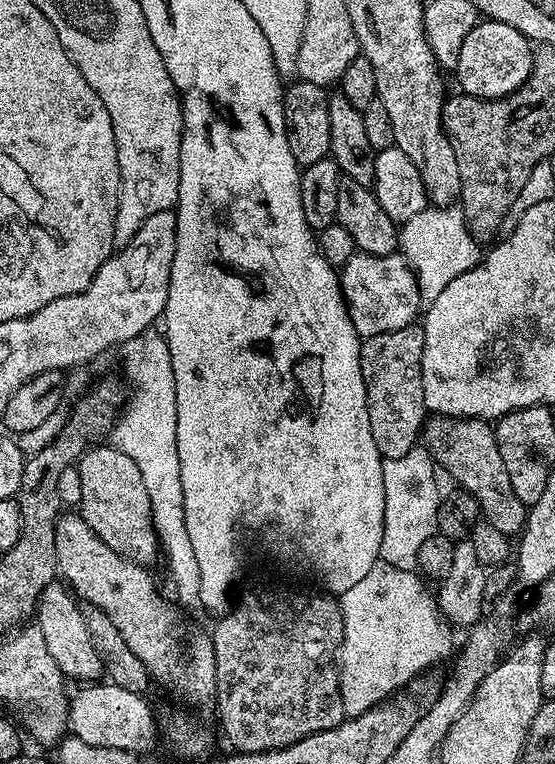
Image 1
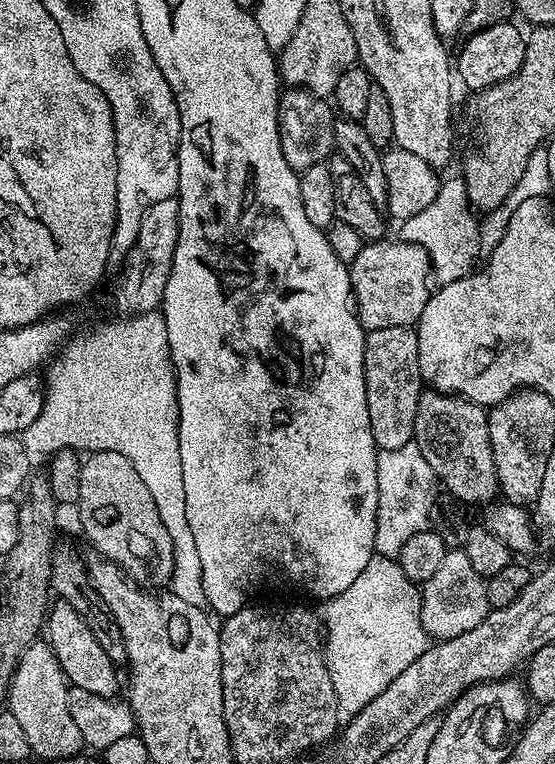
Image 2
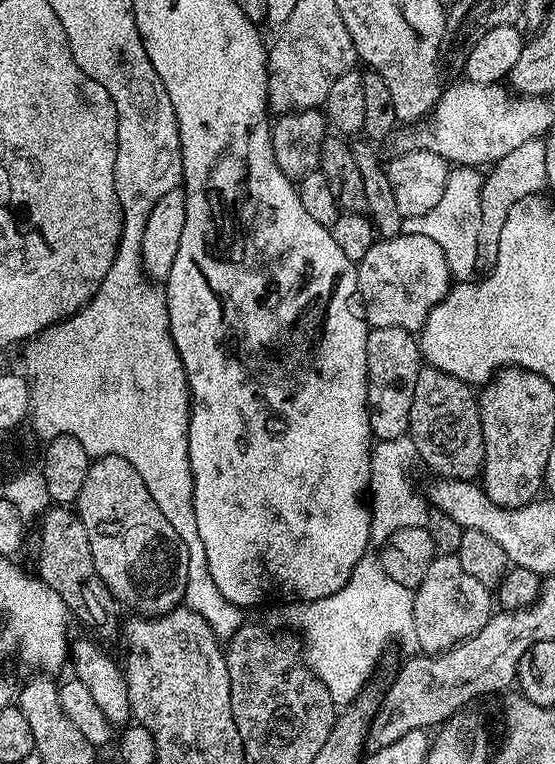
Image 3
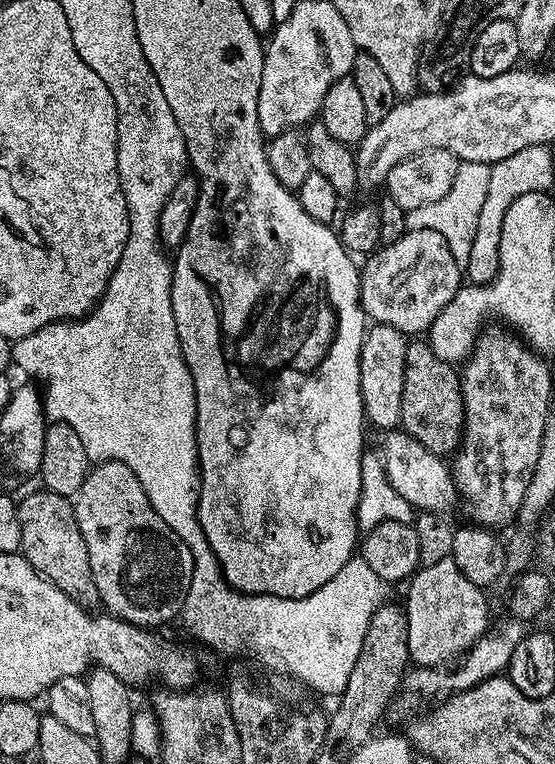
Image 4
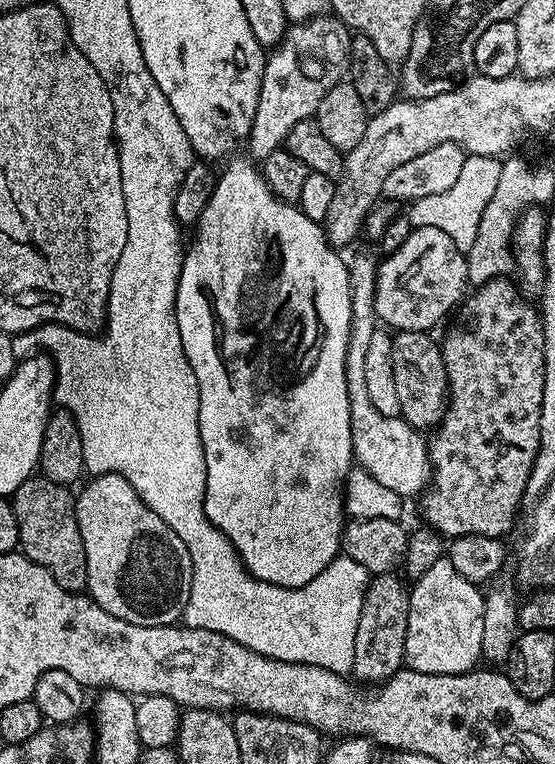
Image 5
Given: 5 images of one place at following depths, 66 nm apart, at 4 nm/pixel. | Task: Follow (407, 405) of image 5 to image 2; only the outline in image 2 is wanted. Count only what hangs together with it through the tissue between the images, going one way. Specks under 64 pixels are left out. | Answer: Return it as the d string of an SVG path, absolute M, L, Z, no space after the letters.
M425 390L420 394L418 414L414 414L413 441L429 462L439 483L460 500L487 505L497 499L500 483L490 446L490 426L485 405L470 402L464 396Z

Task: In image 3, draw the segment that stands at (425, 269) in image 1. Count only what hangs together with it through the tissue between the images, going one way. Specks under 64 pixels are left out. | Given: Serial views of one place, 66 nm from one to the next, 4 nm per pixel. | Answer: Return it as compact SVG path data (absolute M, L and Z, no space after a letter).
M456 166L448 173L446 190L442 199L427 205L425 212L417 216L409 215L402 229L406 234L422 234L434 238L446 256L449 277L456 282L468 282L477 275L478 265L478 226L482 223L482 186L484 176L476 166Z

